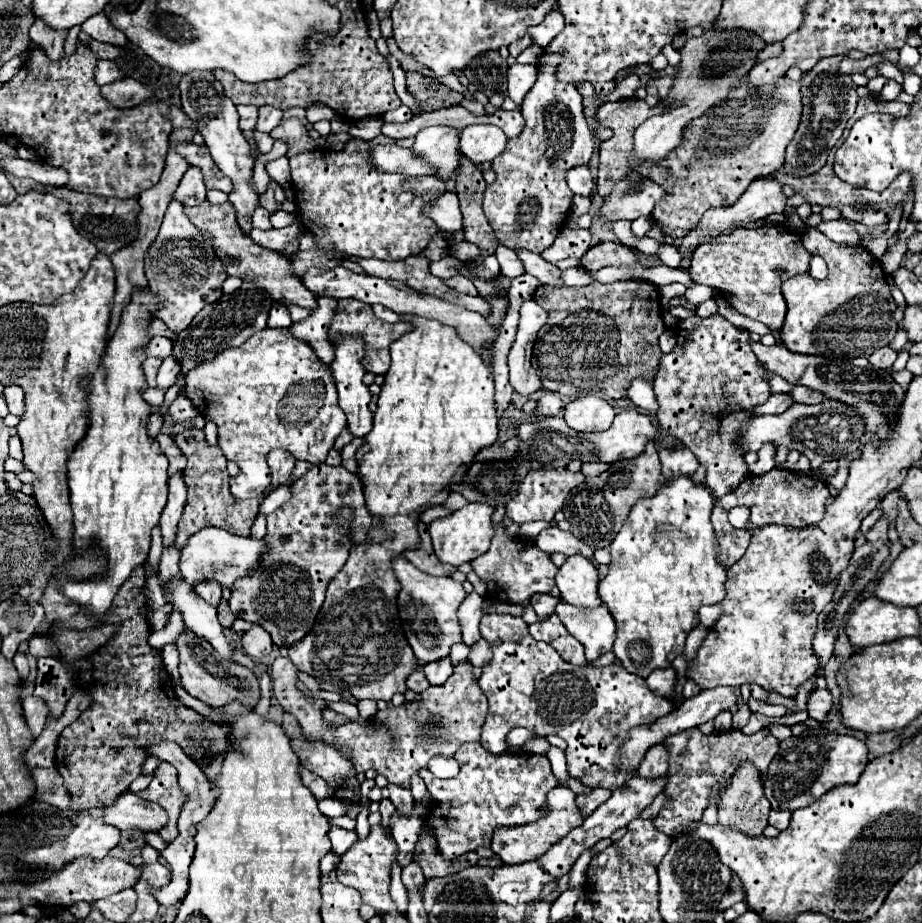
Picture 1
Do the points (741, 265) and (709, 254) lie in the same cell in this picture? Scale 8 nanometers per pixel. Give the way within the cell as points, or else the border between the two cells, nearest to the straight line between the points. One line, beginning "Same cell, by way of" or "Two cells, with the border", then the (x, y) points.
Same cell, by way of (739, 253)

